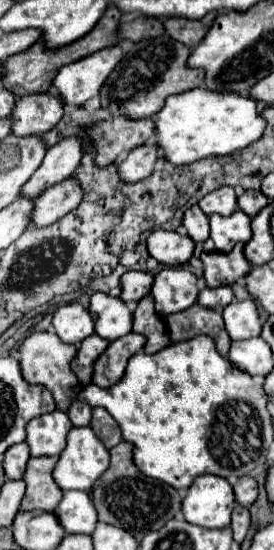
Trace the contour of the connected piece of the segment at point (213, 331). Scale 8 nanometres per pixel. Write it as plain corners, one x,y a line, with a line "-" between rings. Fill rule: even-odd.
192,305
180,313
172,313
166,317
166,325
170,331
172,341
184,341
194,335
208,335
216,341
216,351
220,355
228,355
230,349
230,337
224,329
224,321
220,311
206,309
200,305
-
184,327
190,327
190,331
184,331

